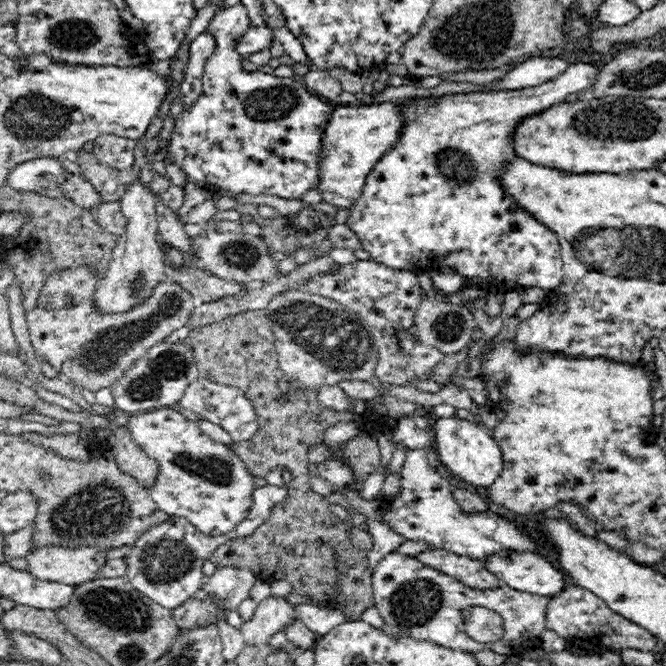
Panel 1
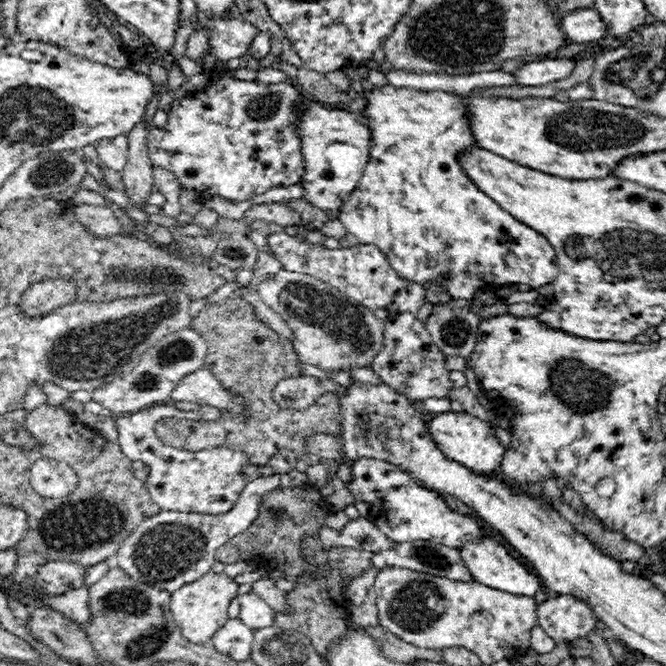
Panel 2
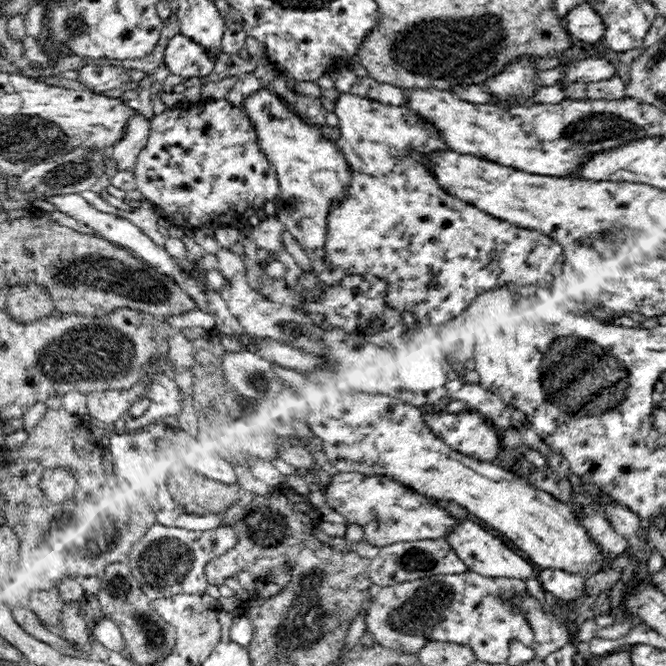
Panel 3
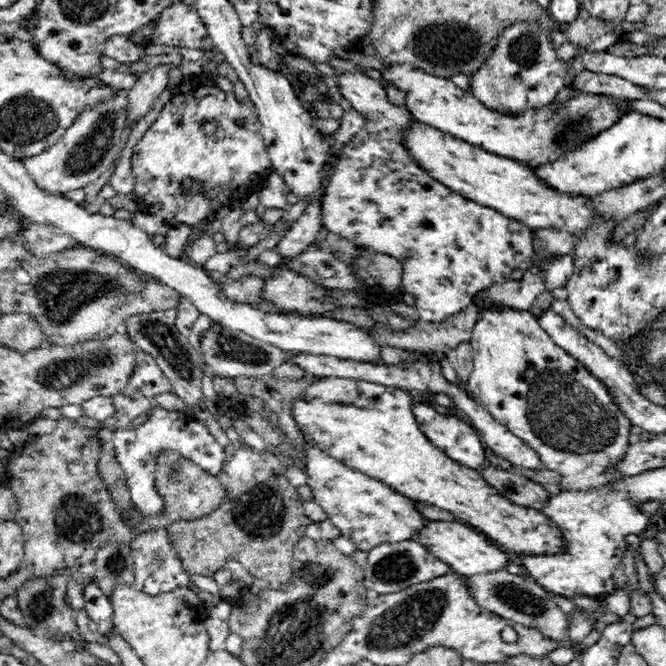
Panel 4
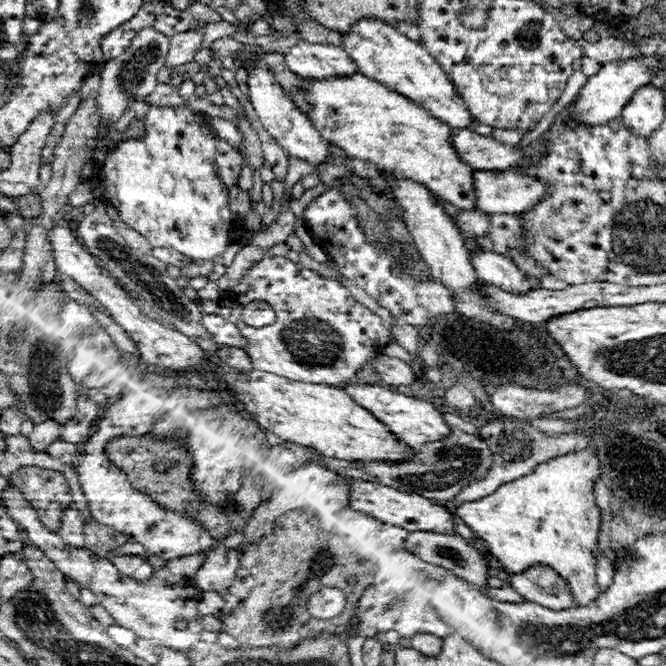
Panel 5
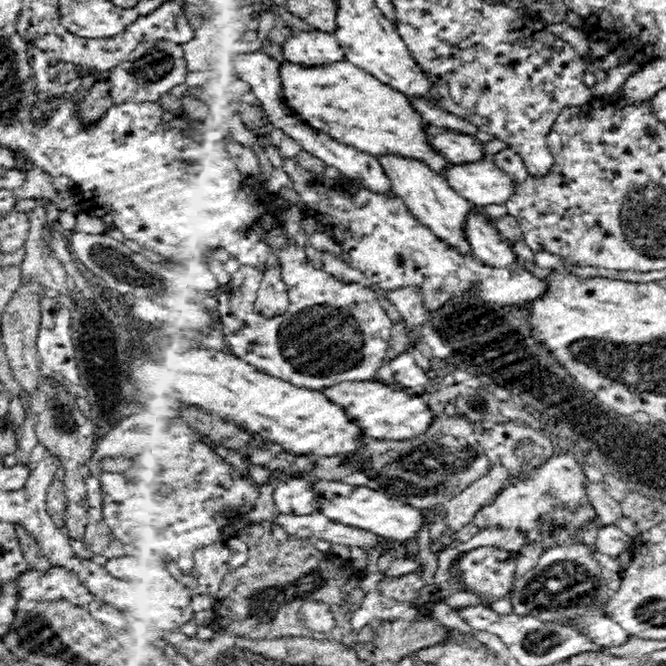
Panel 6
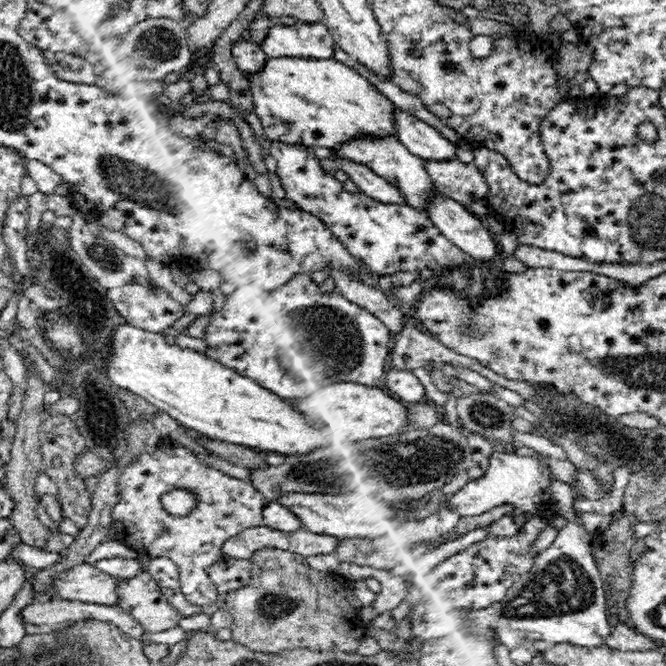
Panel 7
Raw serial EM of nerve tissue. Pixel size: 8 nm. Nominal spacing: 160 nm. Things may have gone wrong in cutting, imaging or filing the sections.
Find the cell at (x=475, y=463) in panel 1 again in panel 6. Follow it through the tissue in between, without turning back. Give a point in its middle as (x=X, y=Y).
(x=387, y=412)

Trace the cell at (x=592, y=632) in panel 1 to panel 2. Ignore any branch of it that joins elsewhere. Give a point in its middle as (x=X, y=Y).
(x=562, y=618)

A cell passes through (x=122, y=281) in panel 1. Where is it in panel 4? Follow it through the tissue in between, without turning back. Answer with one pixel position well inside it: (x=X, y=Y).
(x=142, y=97)

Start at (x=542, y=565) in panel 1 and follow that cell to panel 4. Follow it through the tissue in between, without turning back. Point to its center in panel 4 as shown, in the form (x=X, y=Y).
(x=470, y=553)

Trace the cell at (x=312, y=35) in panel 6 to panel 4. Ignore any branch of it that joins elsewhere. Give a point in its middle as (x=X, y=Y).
(x=451, y=245)

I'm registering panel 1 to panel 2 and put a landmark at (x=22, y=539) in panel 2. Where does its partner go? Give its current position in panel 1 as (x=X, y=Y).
(x=20, y=535)

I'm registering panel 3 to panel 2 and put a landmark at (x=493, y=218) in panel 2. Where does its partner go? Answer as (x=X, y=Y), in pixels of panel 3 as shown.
(x=495, y=228)

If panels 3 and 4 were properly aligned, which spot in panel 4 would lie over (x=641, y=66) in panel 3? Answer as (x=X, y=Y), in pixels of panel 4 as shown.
(x=627, y=50)

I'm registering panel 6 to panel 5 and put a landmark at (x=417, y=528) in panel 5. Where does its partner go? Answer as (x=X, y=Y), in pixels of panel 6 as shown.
(x=423, y=545)

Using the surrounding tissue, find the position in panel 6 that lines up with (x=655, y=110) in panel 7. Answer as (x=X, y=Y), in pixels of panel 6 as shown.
(x=660, y=109)

